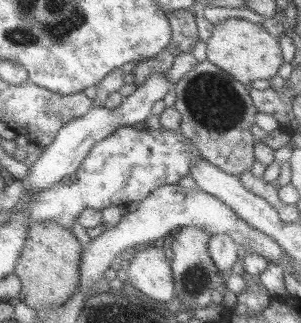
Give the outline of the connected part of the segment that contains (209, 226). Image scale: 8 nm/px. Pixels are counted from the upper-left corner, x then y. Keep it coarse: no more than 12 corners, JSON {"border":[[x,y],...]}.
{"border":[[162,185],[81,246],[75,295],[122,251],[185,227],[268,264],[283,251],[220,199]]}

